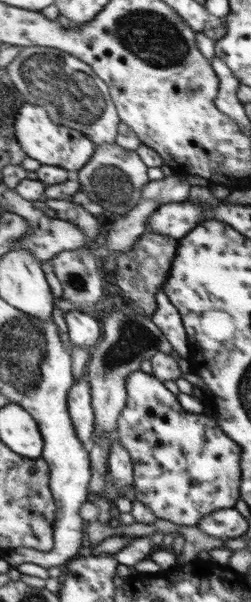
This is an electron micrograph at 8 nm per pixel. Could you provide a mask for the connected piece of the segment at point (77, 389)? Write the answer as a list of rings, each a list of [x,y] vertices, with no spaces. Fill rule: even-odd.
[[[79,378],[69,393],[69,410],[78,437],[88,447],[93,443],[92,436],[96,430],[95,410],[93,405],[93,388],[90,381]]]

